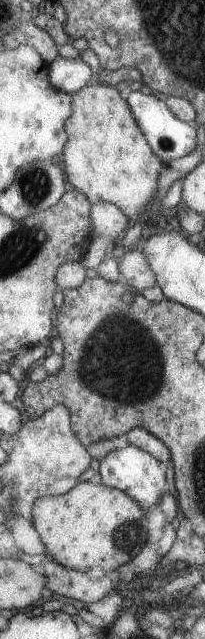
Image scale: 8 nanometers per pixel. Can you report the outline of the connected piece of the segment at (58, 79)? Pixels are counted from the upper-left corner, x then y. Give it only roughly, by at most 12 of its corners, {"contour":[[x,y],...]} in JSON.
{"contour":[[82,59],[49,63],[55,90],[72,95],[95,75]]}

